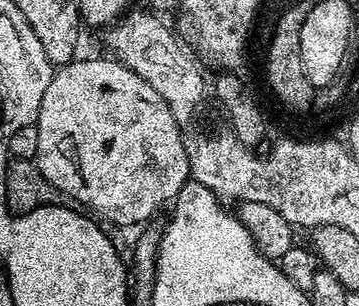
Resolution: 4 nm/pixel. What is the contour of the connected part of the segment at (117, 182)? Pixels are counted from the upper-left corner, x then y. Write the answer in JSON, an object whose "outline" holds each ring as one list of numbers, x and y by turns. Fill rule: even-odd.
{"outline":[[113,57,82,58,61,64,48,81,48,89,44,89,44,101,40,101,36,124,40,137,36,162,55,192,63,191,68,198,83,203,78,205,99,211,108,222,118,227,134,227,152,218,162,203,173,201,181,186,190,179,188,153,182,140,183,128,164,97,160,97,144,77,132,73,132,69]]}

